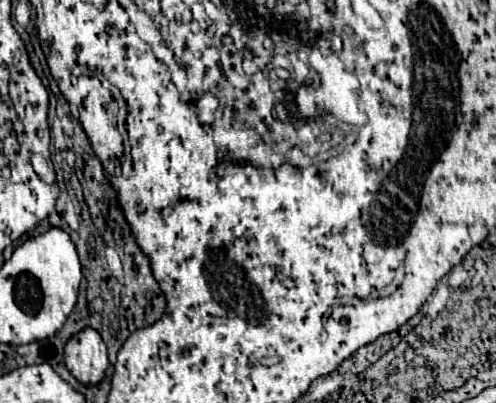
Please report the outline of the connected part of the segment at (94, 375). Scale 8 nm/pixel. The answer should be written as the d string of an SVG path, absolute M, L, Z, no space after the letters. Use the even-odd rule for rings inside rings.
M84 329L70 337L64 349L68 371L84 385L98 385L108 369L106 345L98 331Z

